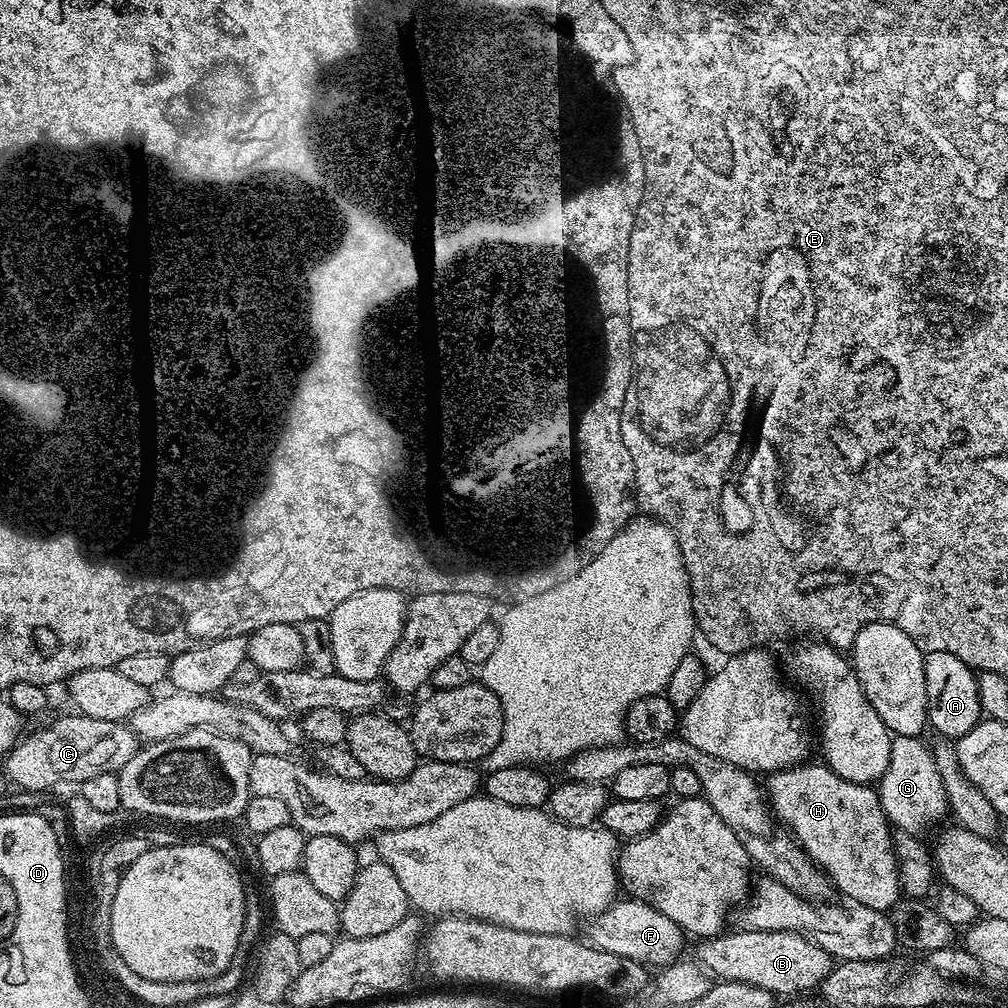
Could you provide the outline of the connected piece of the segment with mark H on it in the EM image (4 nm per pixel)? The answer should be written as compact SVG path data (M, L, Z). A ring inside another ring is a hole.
M805 762L767 777L766 795L770 807L779 823L796 837L796 843L803 848L813 864L832 881L837 893L849 896L853 905L887 913L901 899L902 889L900 874L896 870L896 855L892 849L893 829L880 805L877 789L867 784L846 782L846 778L838 778L838 774L830 771L827 764L812 763Z

